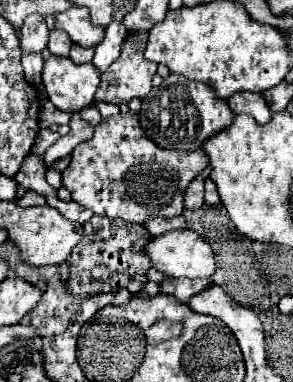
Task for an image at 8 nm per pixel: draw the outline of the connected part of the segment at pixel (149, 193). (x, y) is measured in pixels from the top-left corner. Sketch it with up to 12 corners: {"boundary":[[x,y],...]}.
{"boundary":[[140,115],[76,145],[72,201],[126,223],[182,213],[202,149],[158,147]]}

